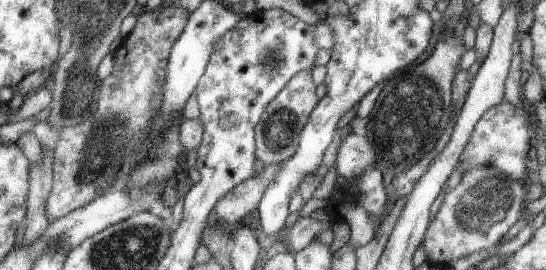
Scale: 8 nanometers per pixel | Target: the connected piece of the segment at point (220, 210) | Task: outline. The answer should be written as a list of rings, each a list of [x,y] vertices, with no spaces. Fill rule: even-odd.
[[[269,164],[263,166],[259,173],[256,173],[255,177],[247,178],[235,188],[231,188],[230,191],[227,192],[222,198],[218,199],[218,203],[212,208],[211,215],[213,216],[213,220],[221,219],[221,221],[225,221],[225,223],[239,223],[245,215],[256,208],[263,192],[274,180],[274,175],[279,168],[279,164]]]

